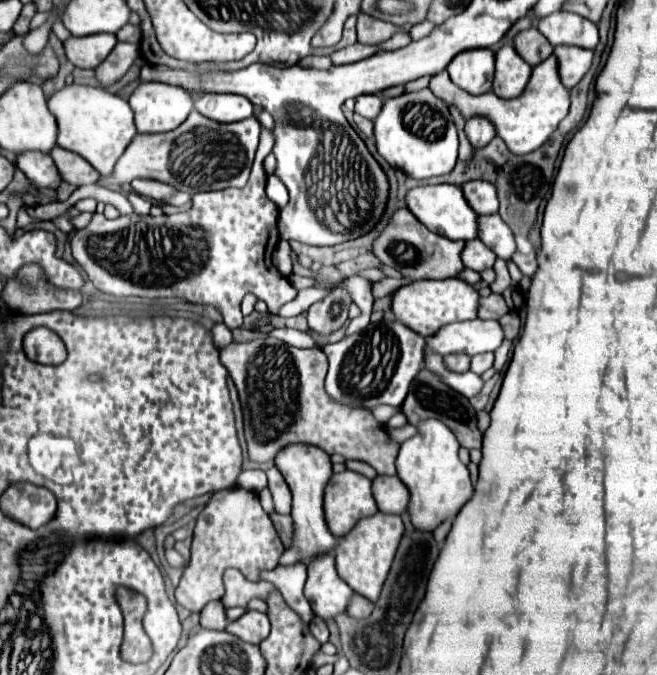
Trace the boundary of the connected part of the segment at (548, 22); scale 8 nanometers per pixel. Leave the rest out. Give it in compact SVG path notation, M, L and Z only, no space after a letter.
M556 12L544 16L536 26L552 46L568 44L578 48L596 48L598 44L598 28L594 22L572 14L572 12Z

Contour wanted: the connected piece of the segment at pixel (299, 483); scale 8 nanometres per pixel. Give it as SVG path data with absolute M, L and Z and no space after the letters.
M290 444L286 450L278 452L278 456L274 458L274 464L290 486L292 520L294 520L294 546L280 556L278 564L288 566L288 564L294 564L300 560L306 562L318 554L330 552L336 544L336 536L330 534L326 520L324 520L324 512L322 512L322 492L324 492L326 482L332 476L330 456L312 444Z

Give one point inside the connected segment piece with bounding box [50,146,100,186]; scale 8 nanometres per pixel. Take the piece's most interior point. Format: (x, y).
(75, 170)

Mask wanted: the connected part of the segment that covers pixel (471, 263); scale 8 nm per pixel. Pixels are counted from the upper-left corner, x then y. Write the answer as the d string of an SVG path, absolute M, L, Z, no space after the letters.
M478 238L468 240L464 250L462 250L462 262L466 268L472 268L476 272L484 270L484 268L492 268L494 266L494 252L490 248L486 248Z

